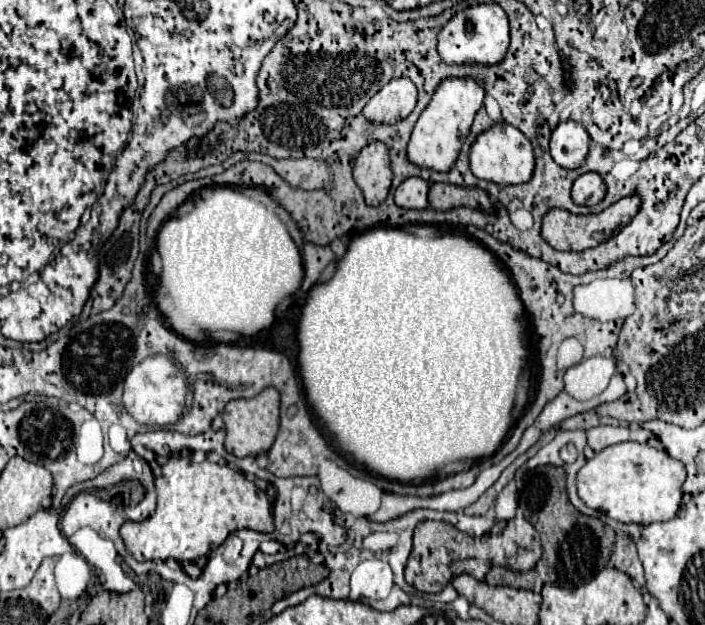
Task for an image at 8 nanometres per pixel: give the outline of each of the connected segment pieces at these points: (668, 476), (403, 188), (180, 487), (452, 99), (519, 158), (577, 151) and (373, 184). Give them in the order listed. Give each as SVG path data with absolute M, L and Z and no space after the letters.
M621 442L607 446L585 462L577 474L577 492L589 508L603 512L617 522L635 522L647 526L651 522L675 518L681 506L683 482L685 466L671 458L665 450L639 442Z
M407 178L395 190L395 204L401 208L429 208L429 184L423 178Z
M169 458L169 462L161 468L161 476L155 478L157 488L157 510L143 522L125 522L121 526L121 538L125 542L127 552L139 560L167 560L173 558L177 562L191 560L195 562L201 556L209 556L215 548L223 544L223 540L235 530L255 530L255 532L273 532L273 514L265 492L261 492L251 480L247 480L241 472L229 468L227 464L215 464L209 460L193 462L189 458Z
M473 78L443 80L413 128L413 134L407 144L409 162L435 172L449 172L455 166L455 160L471 130L477 110L483 106L483 96L485 90Z
M499 122L493 128L485 130L481 136L477 136L477 140L471 146L469 160L471 160L471 172L477 178L495 182L499 186L529 182L533 176L533 168L535 168L533 146L531 146L529 138L525 138L525 134L521 130L517 130L505 122Z
M563 122L551 134L551 156L563 168L579 168L589 152L591 138L579 122Z
M371 142L365 146L355 162L353 178L363 190L365 202L369 206L379 206L391 188L391 166L387 148L381 142Z

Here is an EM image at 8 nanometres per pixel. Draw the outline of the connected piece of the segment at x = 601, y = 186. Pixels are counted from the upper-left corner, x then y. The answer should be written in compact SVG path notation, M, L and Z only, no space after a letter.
M587 172L573 182L571 198L579 206L595 206L597 202L603 200L605 192L607 192L607 186L603 178L597 172Z

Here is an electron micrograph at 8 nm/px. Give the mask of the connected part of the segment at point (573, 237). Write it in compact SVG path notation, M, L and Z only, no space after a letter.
M637 194L625 196L621 200L617 200L615 204L611 204L607 210L599 212L599 214L587 214L587 216L575 216L567 210L549 210L547 216L543 218L543 238L555 248L555 250L587 250L587 248L595 248L601 242L609 240L609 236L617 234L625 224L629 224L633 220L633 216L639 212L641 208L641 198Z

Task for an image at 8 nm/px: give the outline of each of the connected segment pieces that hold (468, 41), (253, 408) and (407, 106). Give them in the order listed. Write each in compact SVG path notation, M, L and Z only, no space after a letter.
M479 4L455 14L439 34L439 56L445 64L499 64L509 48L509 22L499 4Z
M265 388L255 398L249 400L231 400L223 410L225 422L225 450L237 458L265 454L277 436L279 430L279 392L275 388Z
M395 78L365 104L363 116L373 124L397 124L411 114L415 102L415 84L409 78Z

